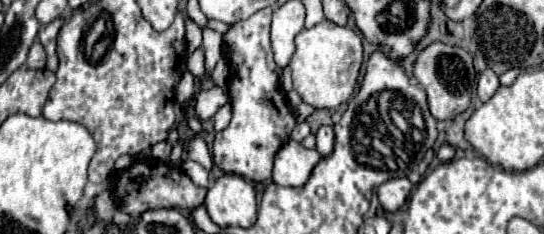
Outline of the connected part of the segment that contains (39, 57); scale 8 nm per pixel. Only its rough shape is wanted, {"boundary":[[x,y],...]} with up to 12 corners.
{"boundary":[[35,39],[29,49],[27,65],[31,69],[45,67],[45,49]]}

